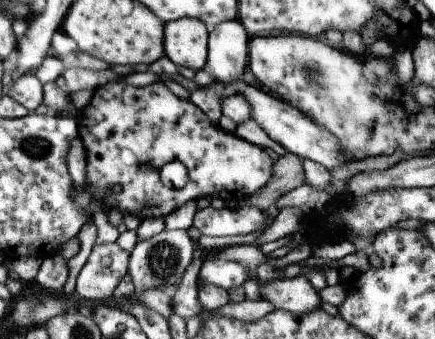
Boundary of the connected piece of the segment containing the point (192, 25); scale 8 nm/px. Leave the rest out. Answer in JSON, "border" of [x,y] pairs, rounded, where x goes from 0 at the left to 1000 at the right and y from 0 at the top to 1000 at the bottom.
{"border":[[[416,53],[382,71],[382,168],[448,212],[480,180],[483,88],[453,53]]]}

